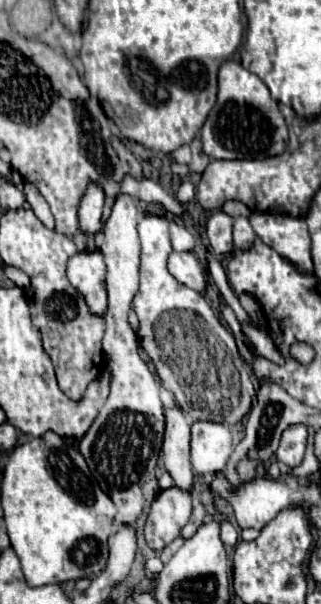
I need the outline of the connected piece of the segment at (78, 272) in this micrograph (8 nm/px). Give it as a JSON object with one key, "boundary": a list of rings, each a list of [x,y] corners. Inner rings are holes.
{"boundary":[[[80,249],[68,259],[68,279],[86,297],[92,313],[104,315],[106,311],[106,265],[100,249]]]}

